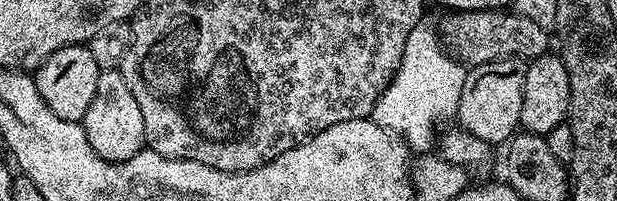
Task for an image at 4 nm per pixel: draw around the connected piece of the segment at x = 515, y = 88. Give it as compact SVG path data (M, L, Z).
M501 57L489 63L472 64L466 70L457 110L458 124L463 132L492 147L498 147L499 144L502 146L515 136L520 128L524 68L524 62L520 58Z

